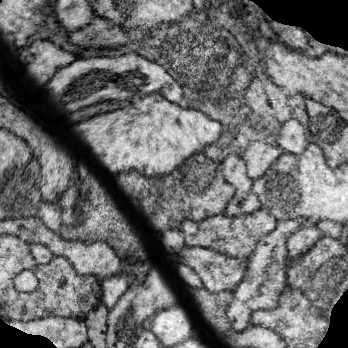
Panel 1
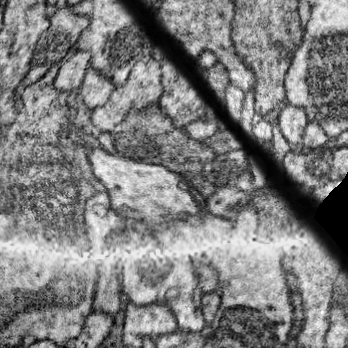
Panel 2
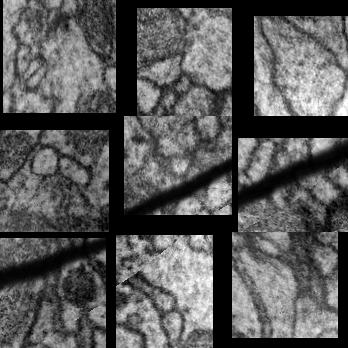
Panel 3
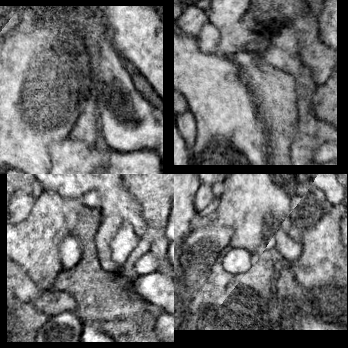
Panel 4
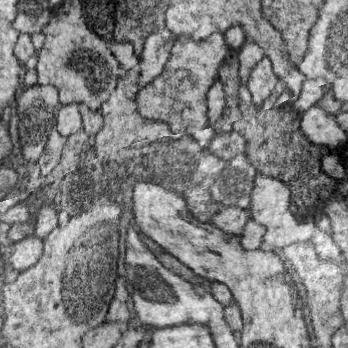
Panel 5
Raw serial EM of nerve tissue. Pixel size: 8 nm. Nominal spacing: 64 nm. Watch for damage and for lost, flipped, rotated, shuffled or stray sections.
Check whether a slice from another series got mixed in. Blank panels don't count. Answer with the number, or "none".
none

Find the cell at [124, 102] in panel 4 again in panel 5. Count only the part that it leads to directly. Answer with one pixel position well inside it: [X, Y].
[170, 299]

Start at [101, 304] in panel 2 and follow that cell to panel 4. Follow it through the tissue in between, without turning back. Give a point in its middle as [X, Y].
[86, 132]

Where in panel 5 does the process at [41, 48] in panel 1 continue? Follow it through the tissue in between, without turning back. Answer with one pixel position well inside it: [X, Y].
[188, 344]

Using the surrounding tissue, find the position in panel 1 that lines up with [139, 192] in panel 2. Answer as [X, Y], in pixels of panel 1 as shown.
[155, 126]

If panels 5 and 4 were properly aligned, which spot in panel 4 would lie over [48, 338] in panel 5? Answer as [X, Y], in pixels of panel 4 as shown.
[5, 138]

